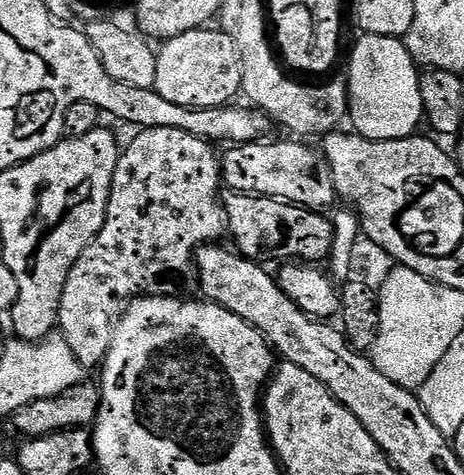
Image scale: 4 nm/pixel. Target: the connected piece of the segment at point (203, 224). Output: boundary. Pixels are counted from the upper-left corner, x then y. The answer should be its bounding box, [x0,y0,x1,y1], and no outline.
[58,128,227,369]

